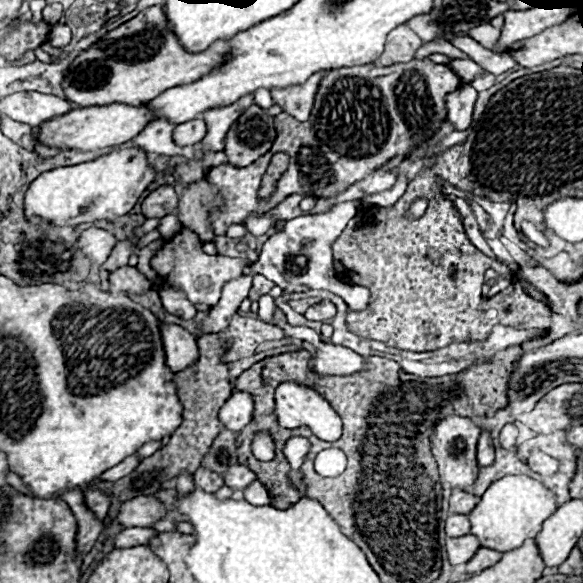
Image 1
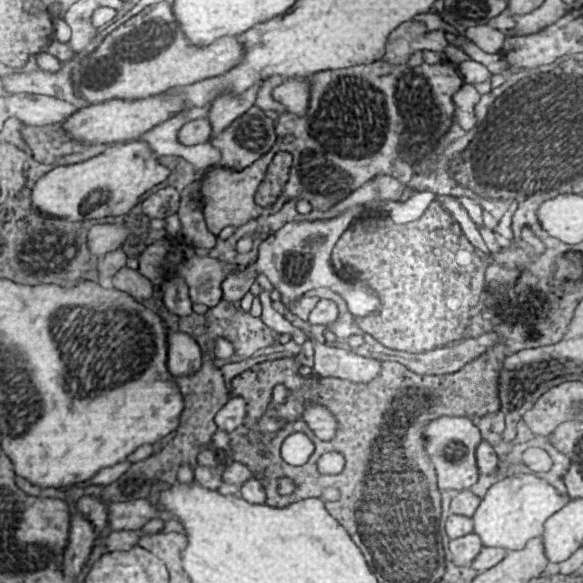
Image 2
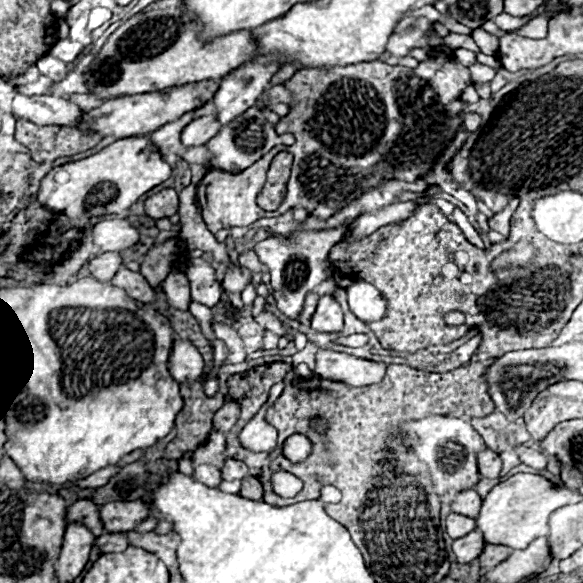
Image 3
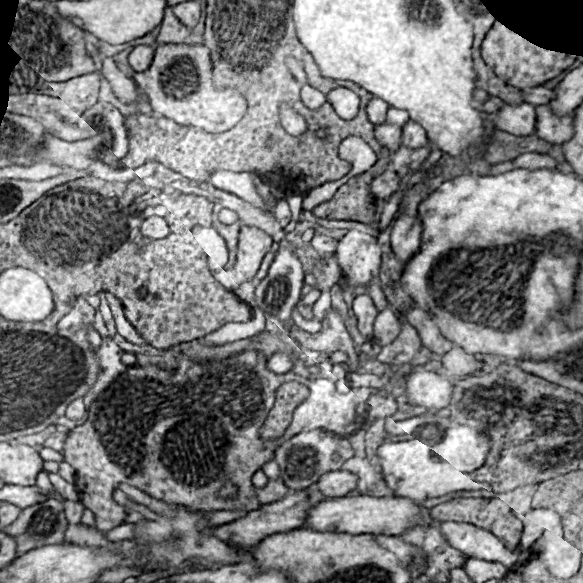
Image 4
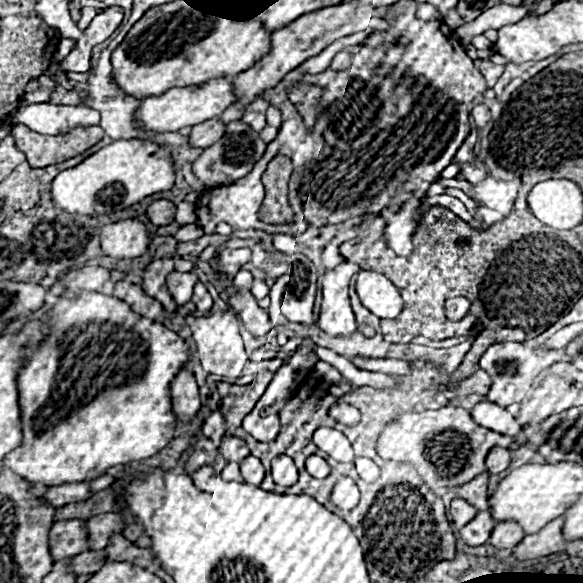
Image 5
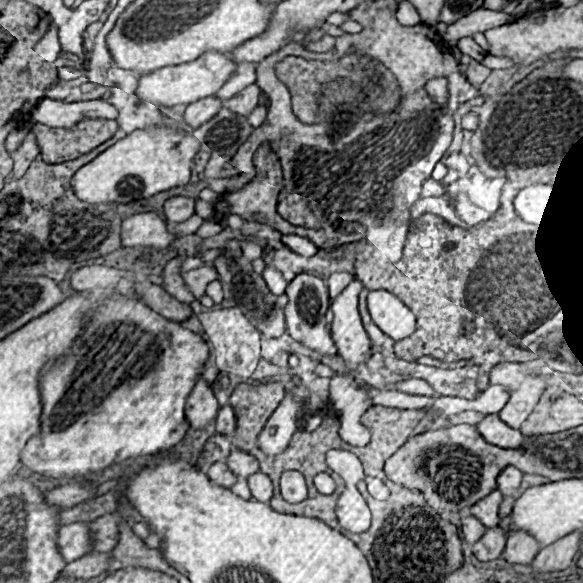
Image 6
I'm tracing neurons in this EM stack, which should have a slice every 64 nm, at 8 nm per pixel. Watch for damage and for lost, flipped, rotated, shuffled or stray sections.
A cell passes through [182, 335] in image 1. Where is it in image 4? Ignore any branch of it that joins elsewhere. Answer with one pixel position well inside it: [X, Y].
[405, 241]

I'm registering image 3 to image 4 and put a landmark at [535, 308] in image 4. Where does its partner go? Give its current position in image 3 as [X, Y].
[42, 340]

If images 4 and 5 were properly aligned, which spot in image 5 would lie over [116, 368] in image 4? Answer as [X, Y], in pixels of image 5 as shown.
[451, 162]

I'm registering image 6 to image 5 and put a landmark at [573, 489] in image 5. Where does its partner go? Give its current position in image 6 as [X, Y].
[582, 508]

